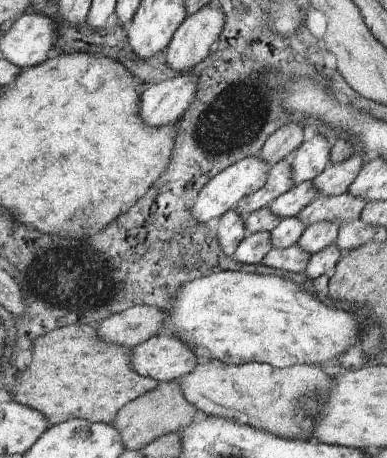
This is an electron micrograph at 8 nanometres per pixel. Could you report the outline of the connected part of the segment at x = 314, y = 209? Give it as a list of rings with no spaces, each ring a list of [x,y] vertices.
[[[344,191],[342,195],[334,195],[334,197],[318,195],[297,217],[302,223],[306,223],[306,226],[320,223],[320,221],[350,223],[350,221],[356,221],[361,217],[366,204],[367,202],[362,197],[350,195],[348,191]]]

